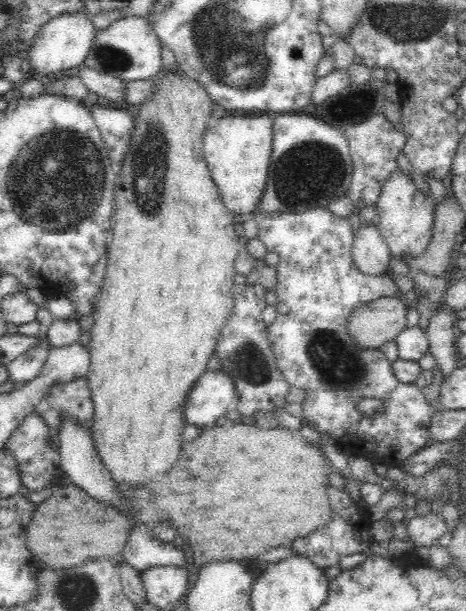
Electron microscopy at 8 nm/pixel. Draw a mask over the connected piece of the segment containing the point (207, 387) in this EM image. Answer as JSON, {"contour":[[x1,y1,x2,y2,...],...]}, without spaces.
{"contour":[[210,367,195,381,181,407,185,424,203,429,214,426,218,417,232,415,237,399,232,378]]}

